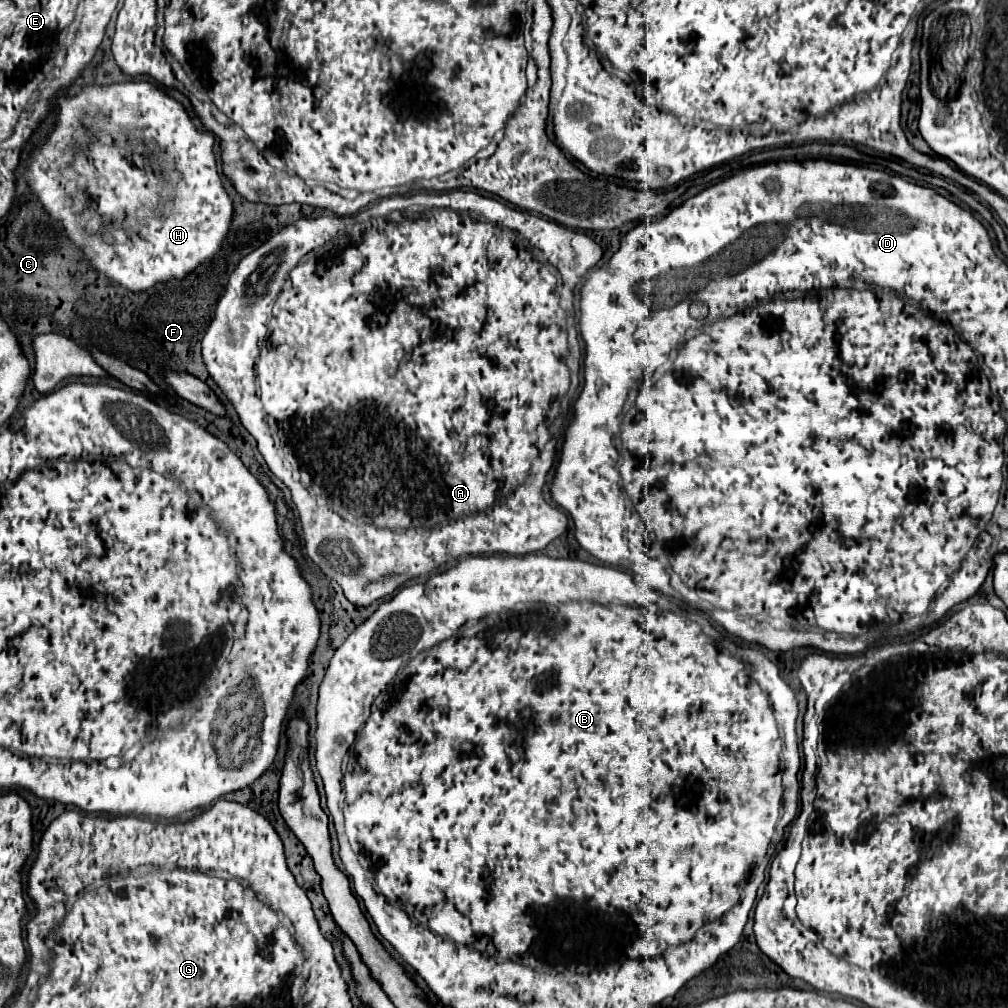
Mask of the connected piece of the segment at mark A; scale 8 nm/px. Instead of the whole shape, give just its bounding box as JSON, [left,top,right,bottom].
[202,191,602,607]

